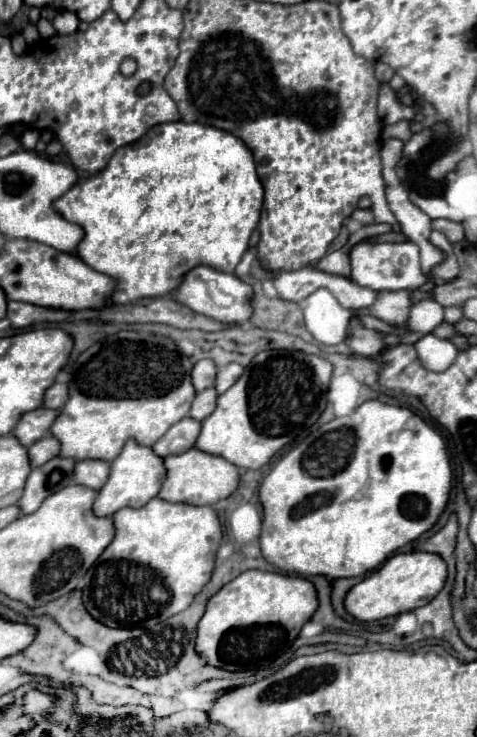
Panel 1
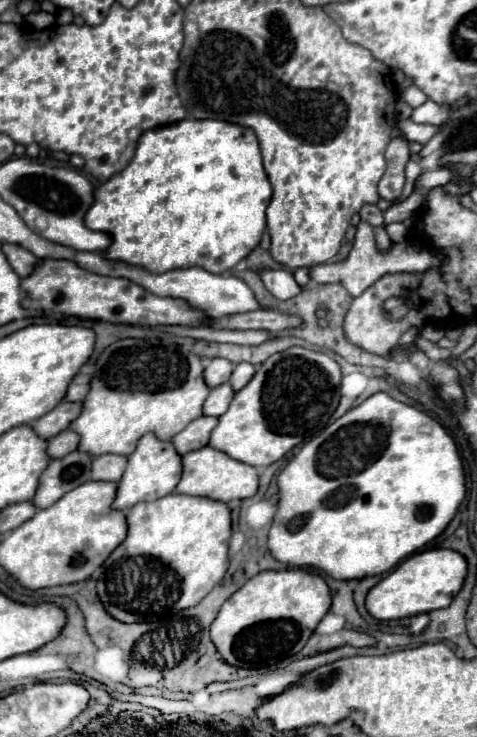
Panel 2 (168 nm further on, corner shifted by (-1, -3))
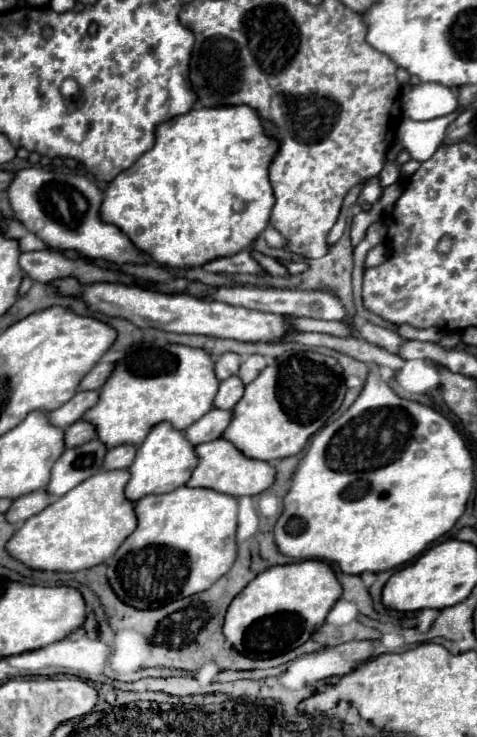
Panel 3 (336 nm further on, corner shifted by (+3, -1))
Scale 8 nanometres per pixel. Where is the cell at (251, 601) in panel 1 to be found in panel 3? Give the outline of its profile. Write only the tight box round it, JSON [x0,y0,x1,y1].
[224,560,342,658]

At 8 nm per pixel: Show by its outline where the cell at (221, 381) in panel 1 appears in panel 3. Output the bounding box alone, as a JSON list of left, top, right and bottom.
[238,354,268,384]

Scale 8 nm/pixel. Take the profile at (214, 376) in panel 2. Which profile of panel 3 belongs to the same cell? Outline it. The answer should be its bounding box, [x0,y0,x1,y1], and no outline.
[216,352,240,380]

